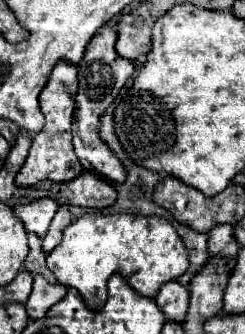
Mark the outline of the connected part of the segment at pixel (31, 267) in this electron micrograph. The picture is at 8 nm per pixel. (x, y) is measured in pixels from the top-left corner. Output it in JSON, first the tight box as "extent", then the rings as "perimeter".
{"extent":[25,234,57,284],"perimeter":[[[29,234],[27,238],[29,238],[29,256],[25,260],[25,270],[31,274],[41,274],[41,276],[45,276],[45,280],[49,284],[55,284],[57,280],[55,280],[53,272],[45,266],[45,254],[41,248],[41,238],[33,236],[33,234]]]}

